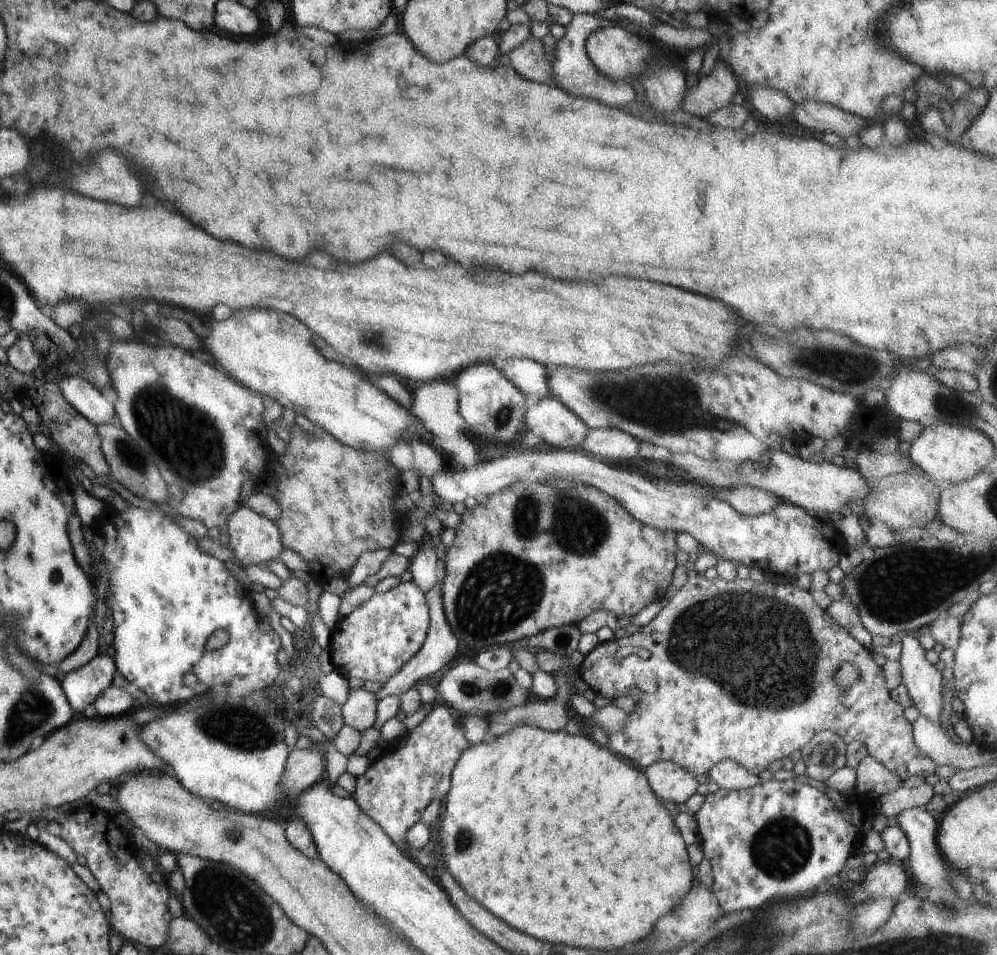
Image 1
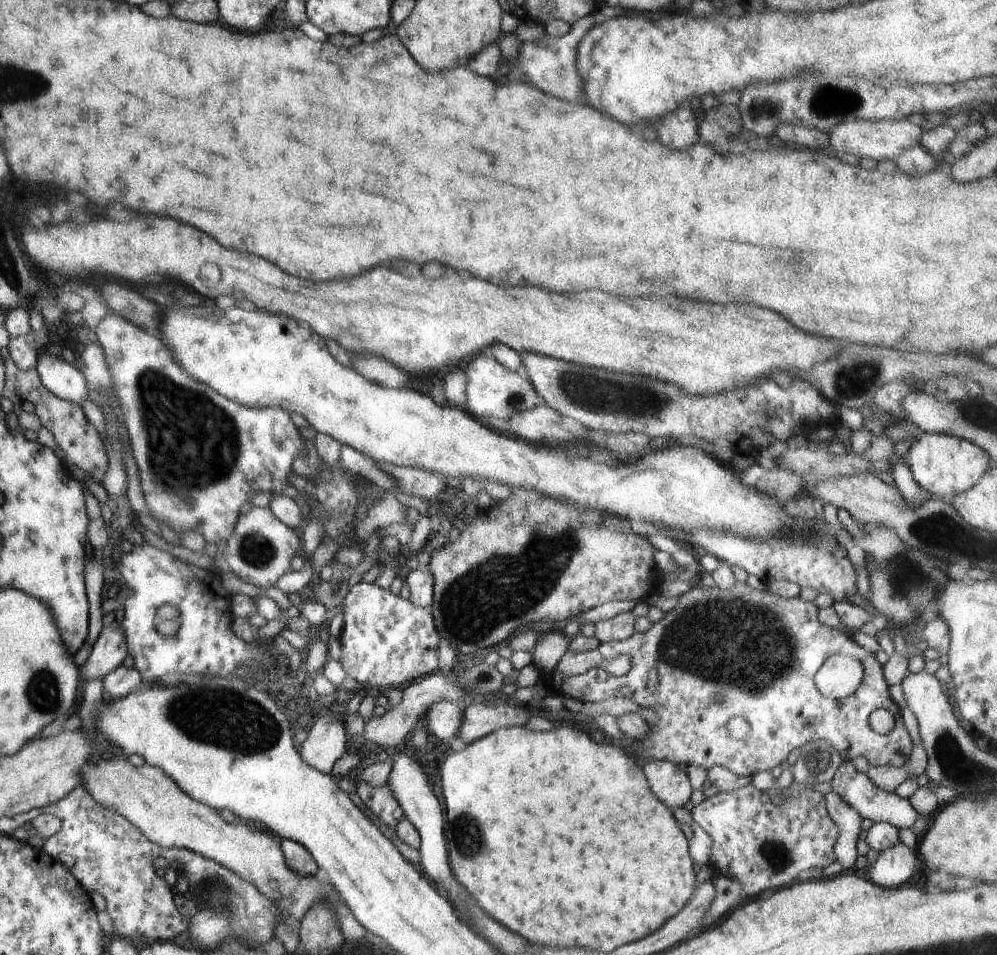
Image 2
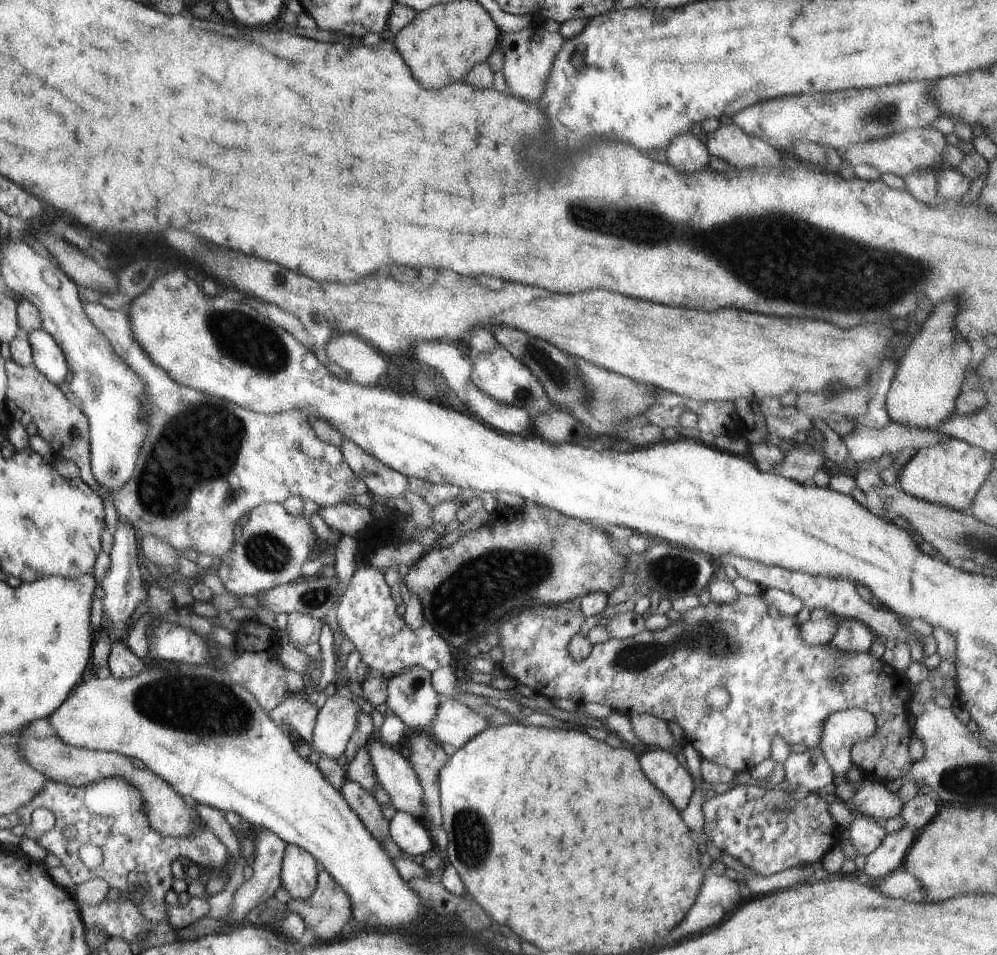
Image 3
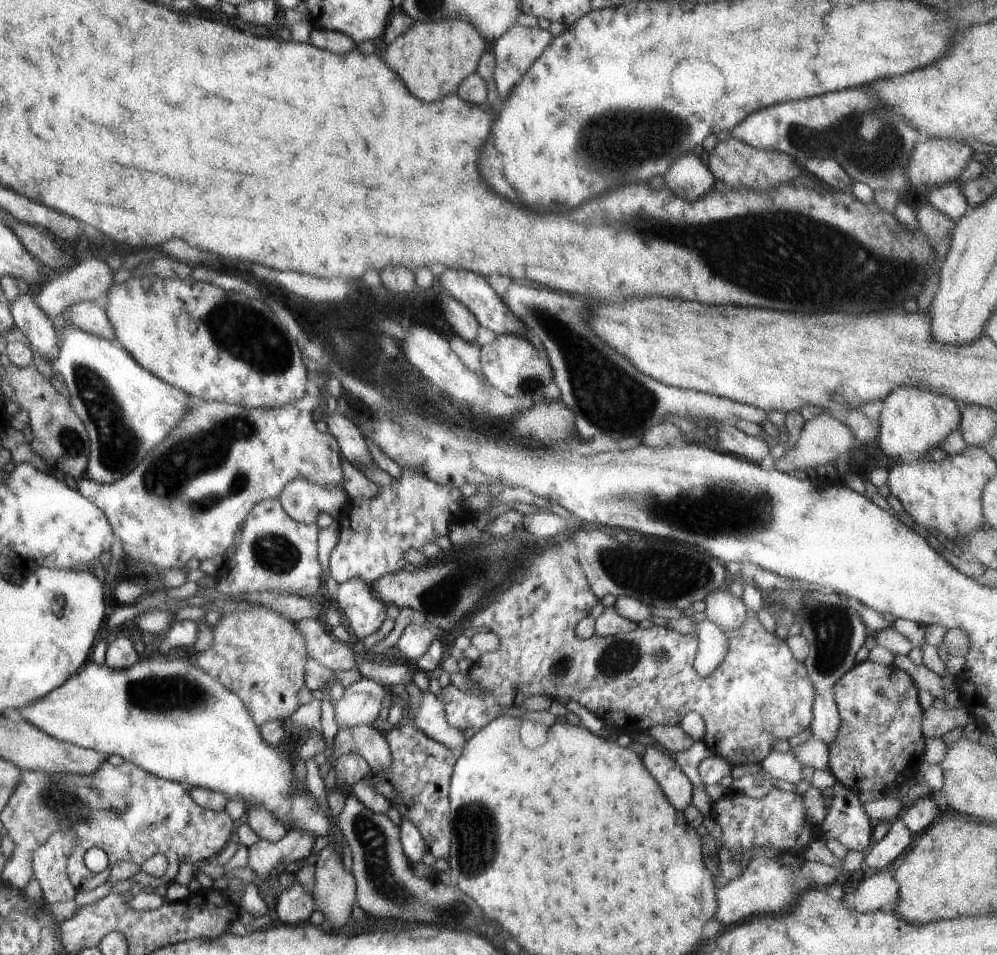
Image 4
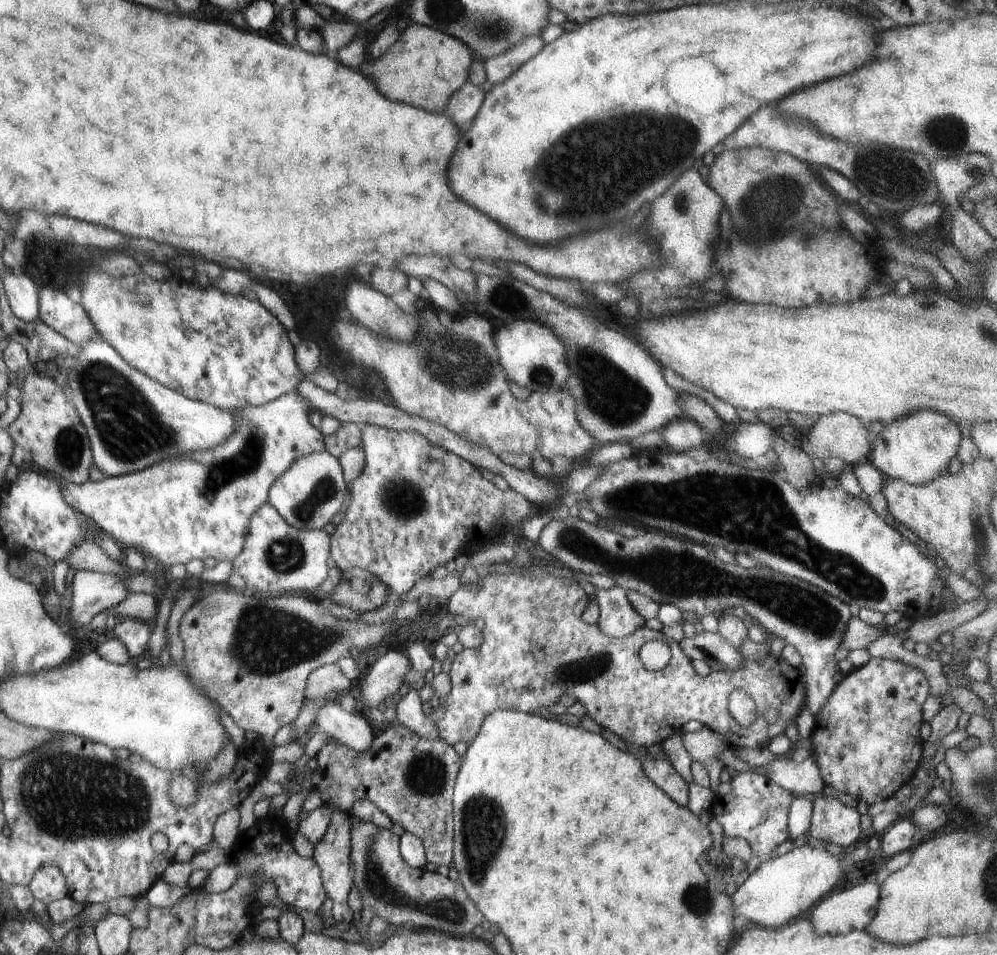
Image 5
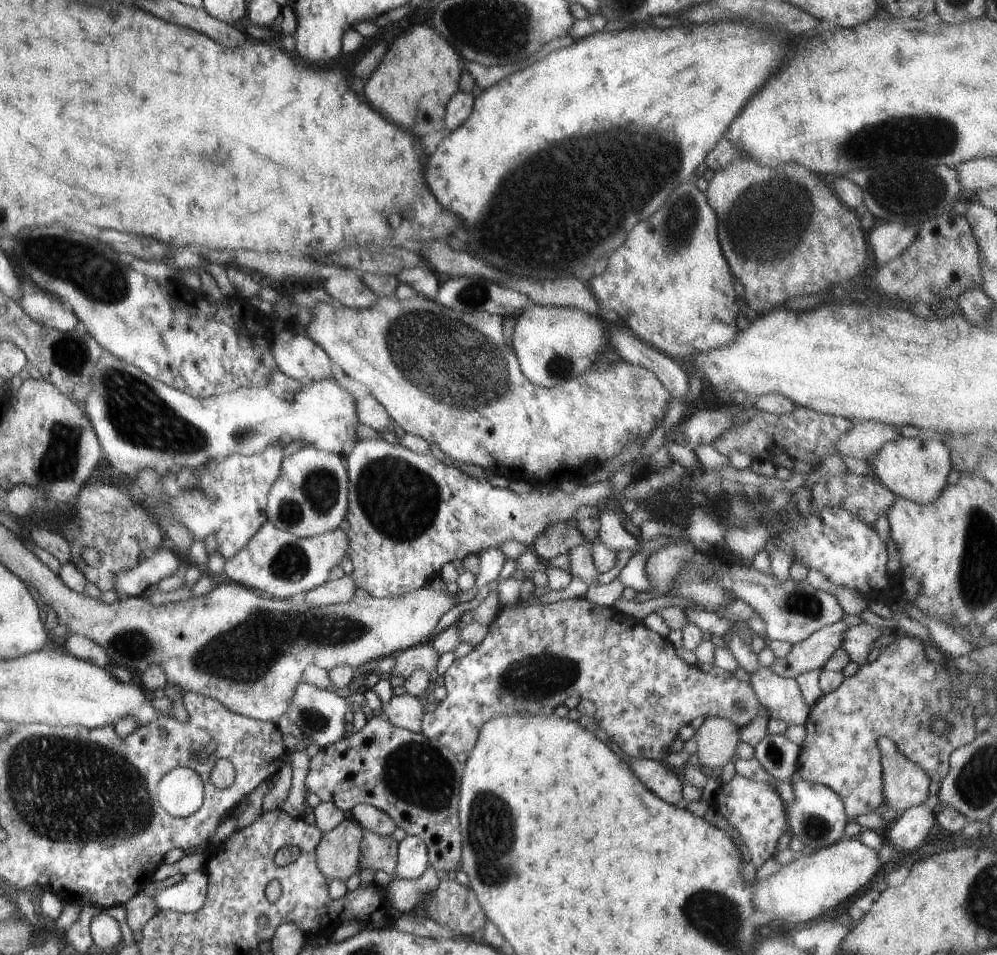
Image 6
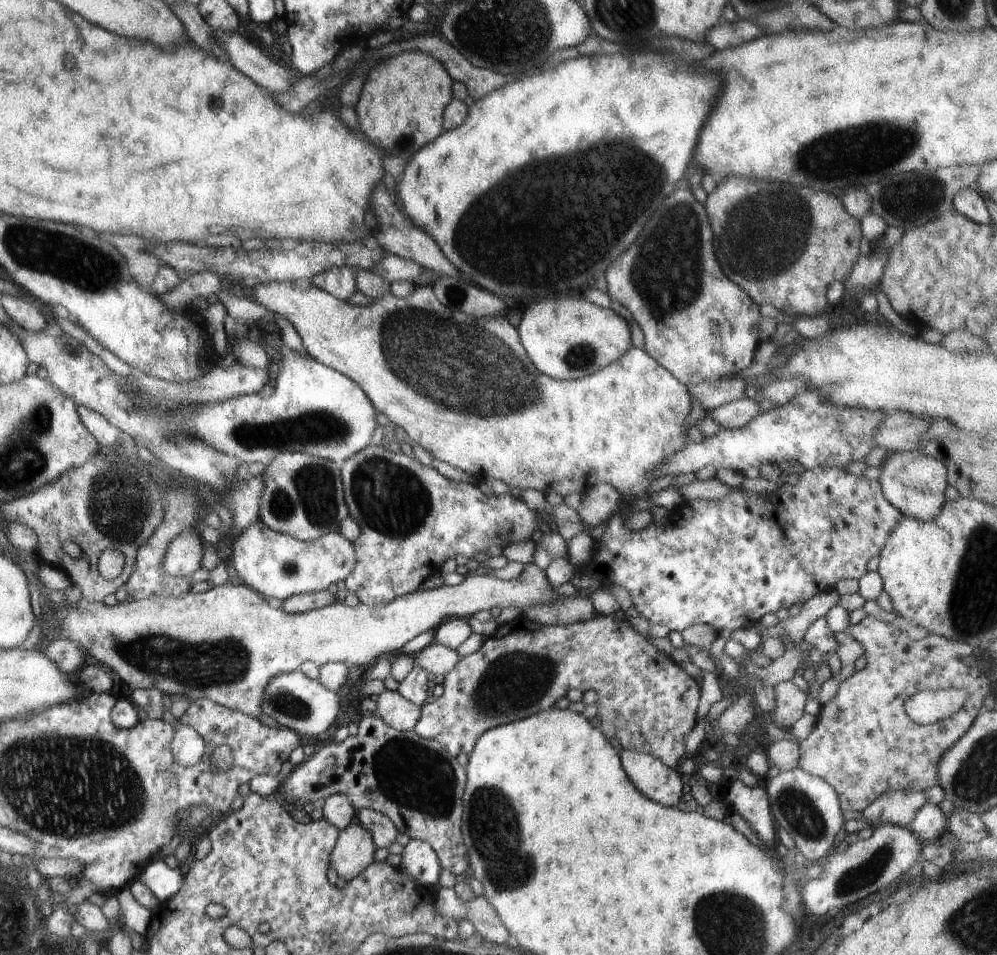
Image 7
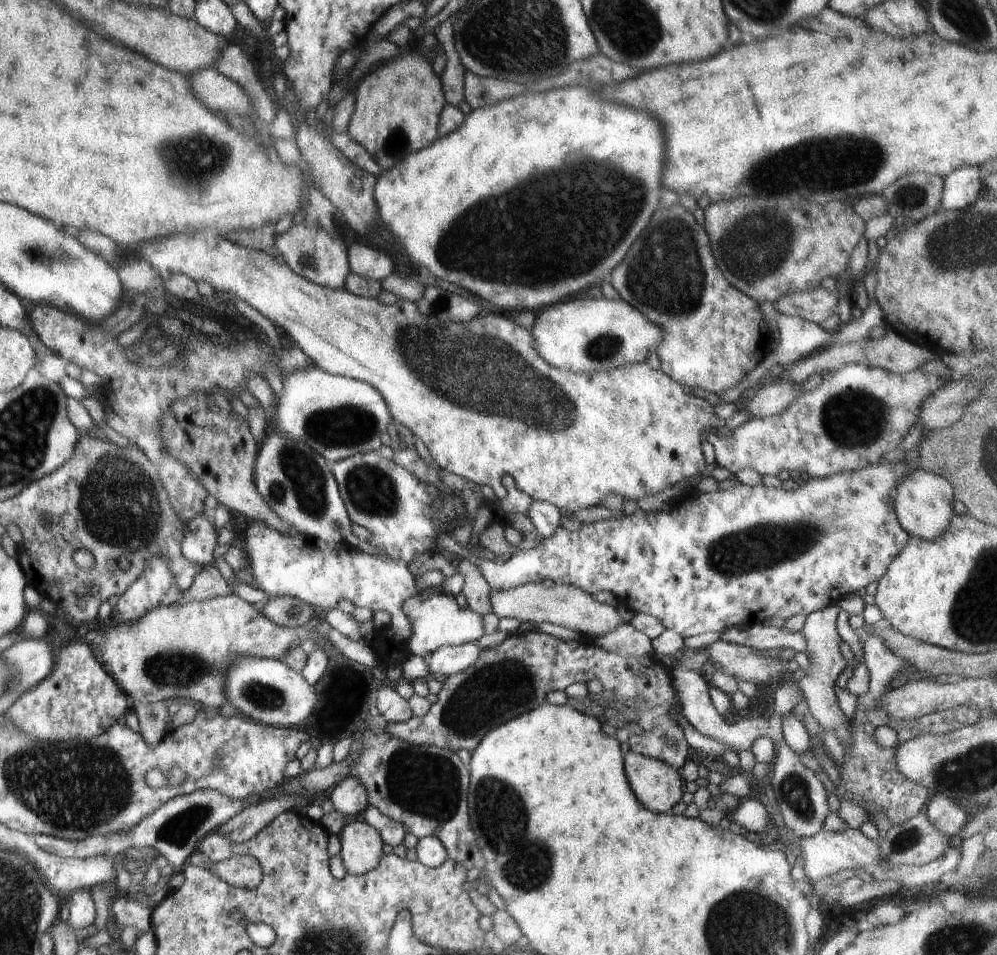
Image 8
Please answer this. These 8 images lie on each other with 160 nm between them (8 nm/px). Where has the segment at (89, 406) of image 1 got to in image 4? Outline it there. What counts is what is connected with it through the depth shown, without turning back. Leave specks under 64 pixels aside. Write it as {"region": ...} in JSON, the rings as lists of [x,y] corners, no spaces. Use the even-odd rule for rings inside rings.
{"region":[[[25,289],[9,306],[18,330],[30,341],[33,350],[52,362],[60,354],[60,341],[55,333],[54,323],[39,309],[34,295]]]}

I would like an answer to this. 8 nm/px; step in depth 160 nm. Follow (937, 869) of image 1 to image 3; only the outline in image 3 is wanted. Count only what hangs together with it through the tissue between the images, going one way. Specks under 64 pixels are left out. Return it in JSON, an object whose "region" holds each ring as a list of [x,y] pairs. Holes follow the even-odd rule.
{"region":[[[846,709],[845,711],[834,711],[832,714],[825,718],[823,724],[823,733],[821,734],[821,741],[819,747],[822,754],[826,759],[826,762],[833,770],[834,776],[840,780],[840,782],[849,782],[847,780],[846,773],[848,769],[853,765],[851,761],[851,750],[853,746],[859,741],[866,741],[875,732],[875,720],[874,717],[866,711],[860,709]],[[862,779],[862,786],[852,799],[852,804],[864,817],[885,822],[901,814],[903,804],[884,784]]]}

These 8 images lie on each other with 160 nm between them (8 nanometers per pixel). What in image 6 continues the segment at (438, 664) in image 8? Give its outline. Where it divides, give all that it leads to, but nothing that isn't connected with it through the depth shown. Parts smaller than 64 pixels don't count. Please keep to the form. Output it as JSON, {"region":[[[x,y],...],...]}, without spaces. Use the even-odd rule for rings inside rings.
{"region":[[[428,644],[402,650],[394,655],[395,665],[387,677],[400,676],[406,682],[418,668],[432,672],[432,670],[437,669],[439,656],[440,654]]]}

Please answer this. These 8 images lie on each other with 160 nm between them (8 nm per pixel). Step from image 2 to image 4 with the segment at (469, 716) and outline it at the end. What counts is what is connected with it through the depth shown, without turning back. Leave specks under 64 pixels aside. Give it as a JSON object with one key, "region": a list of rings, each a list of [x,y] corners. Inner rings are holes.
{"region":[[[422,692],[420,706],[413,713],[414,726],[426,736],[442,743],[451,751],[464,746],[466,741],[463,732],[448,724],[443,702],[434,693]]]}

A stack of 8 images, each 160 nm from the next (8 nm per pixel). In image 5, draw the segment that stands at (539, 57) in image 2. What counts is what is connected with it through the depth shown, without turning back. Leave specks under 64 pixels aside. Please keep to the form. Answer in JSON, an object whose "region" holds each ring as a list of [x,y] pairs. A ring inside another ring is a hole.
{"region":[[[528,36],[524,42],[485,61],[486,77],[493,85],[504,83],[513,72],[531,60],[545,44],[542,36]]]}

